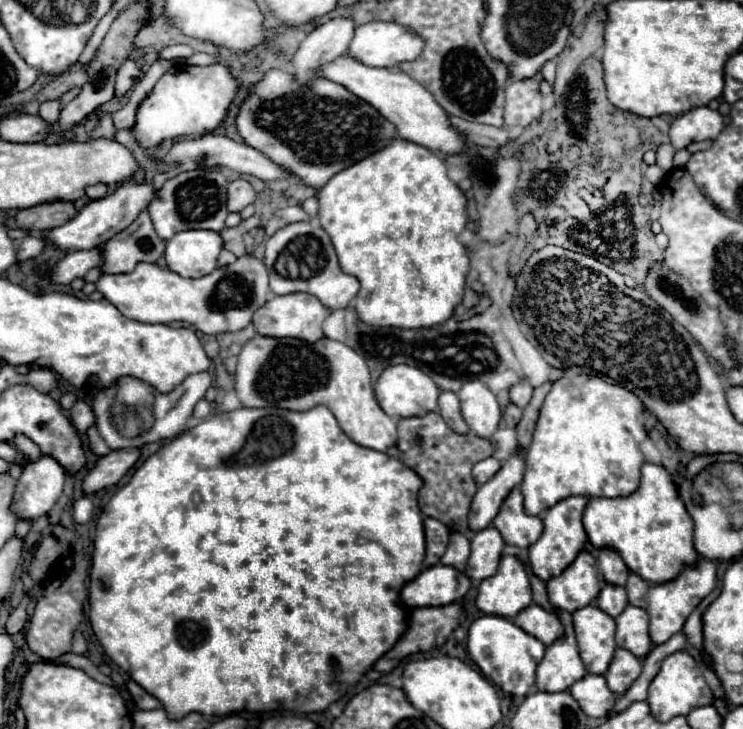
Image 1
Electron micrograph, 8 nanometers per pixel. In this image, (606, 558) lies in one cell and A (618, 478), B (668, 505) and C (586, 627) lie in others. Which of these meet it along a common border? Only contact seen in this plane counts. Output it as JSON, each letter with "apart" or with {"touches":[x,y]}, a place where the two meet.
{"A":"apart","B":{"touches":[619,554]},"C":"apart"}

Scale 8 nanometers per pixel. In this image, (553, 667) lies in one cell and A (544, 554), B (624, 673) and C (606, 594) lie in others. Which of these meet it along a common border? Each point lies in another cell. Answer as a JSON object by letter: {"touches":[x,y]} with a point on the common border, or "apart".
{"A":"apart","B":"apart","C":"apart"}

